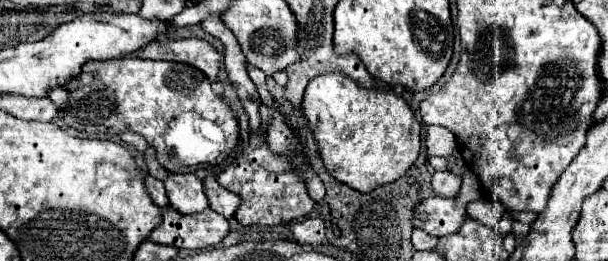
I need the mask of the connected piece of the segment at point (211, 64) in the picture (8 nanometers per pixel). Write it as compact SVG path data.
M153 39L151 43L135 51L135 57L187 63L203 71L209 81L217 79L221 67L221 55L203 39Z

